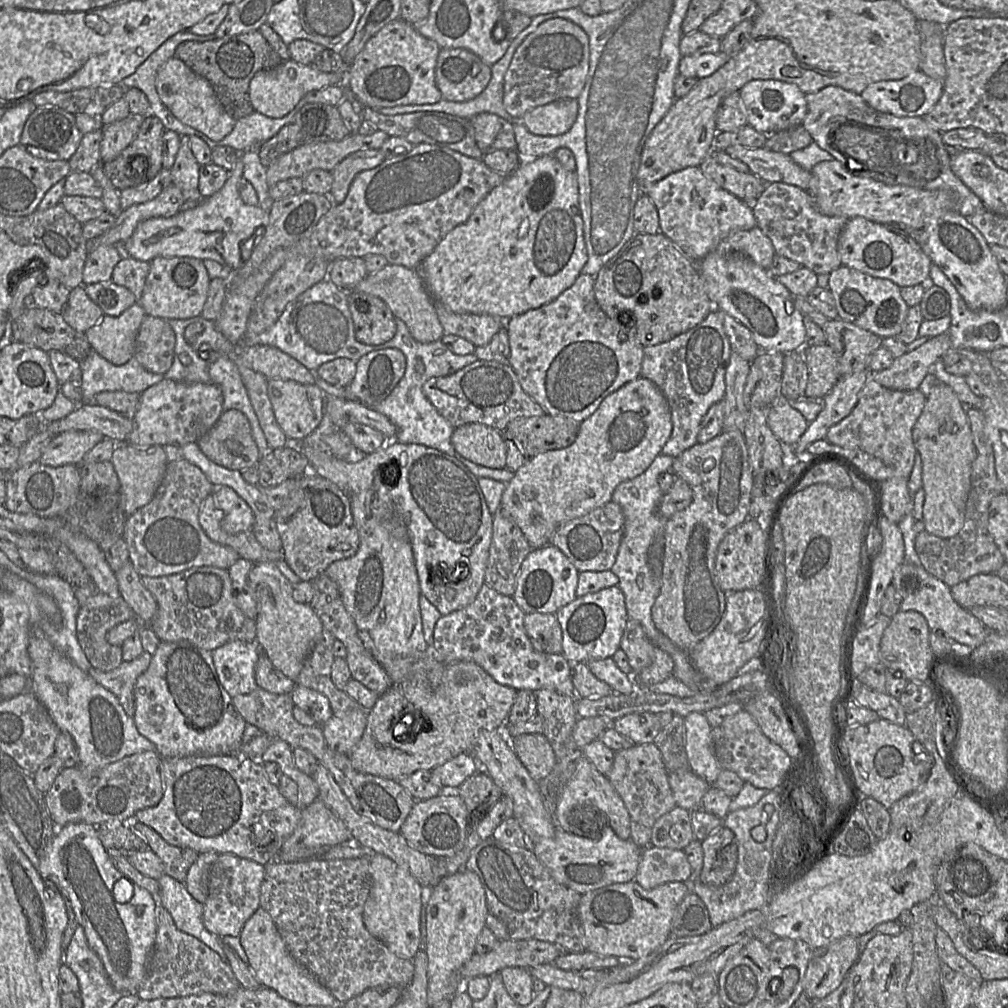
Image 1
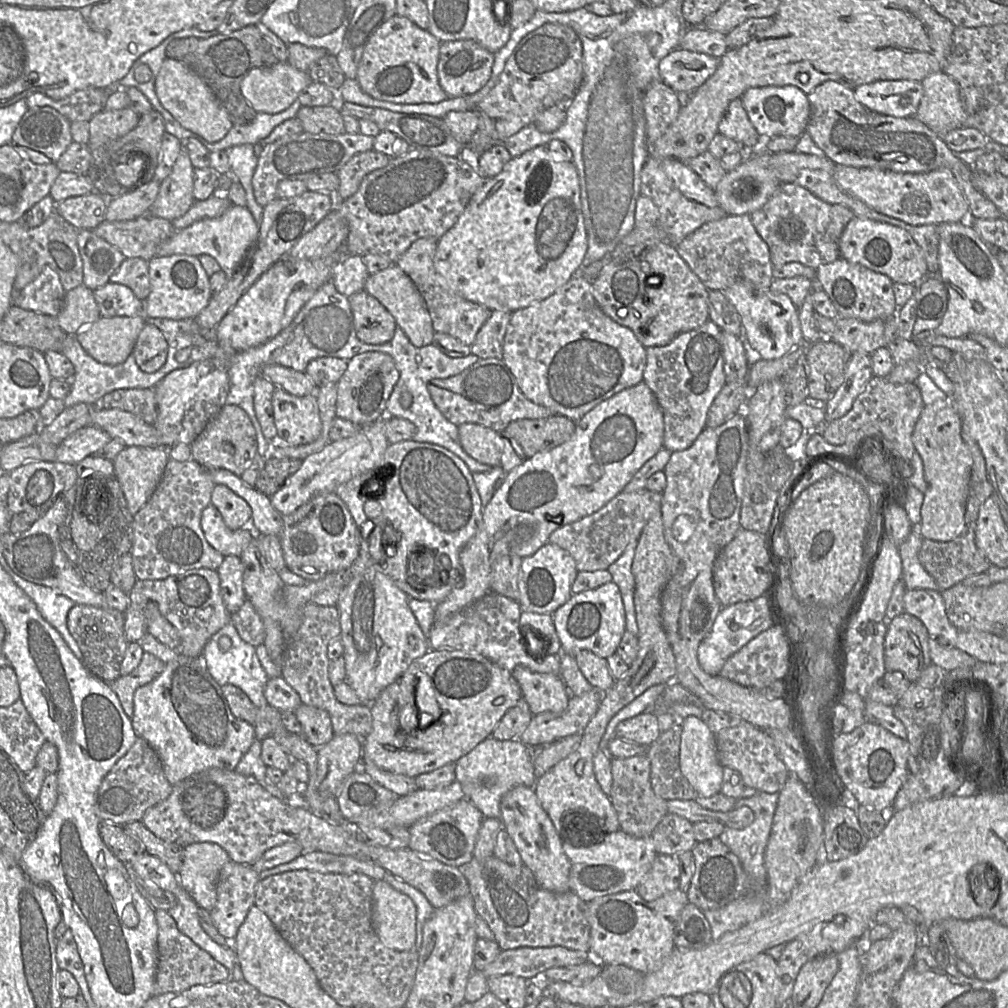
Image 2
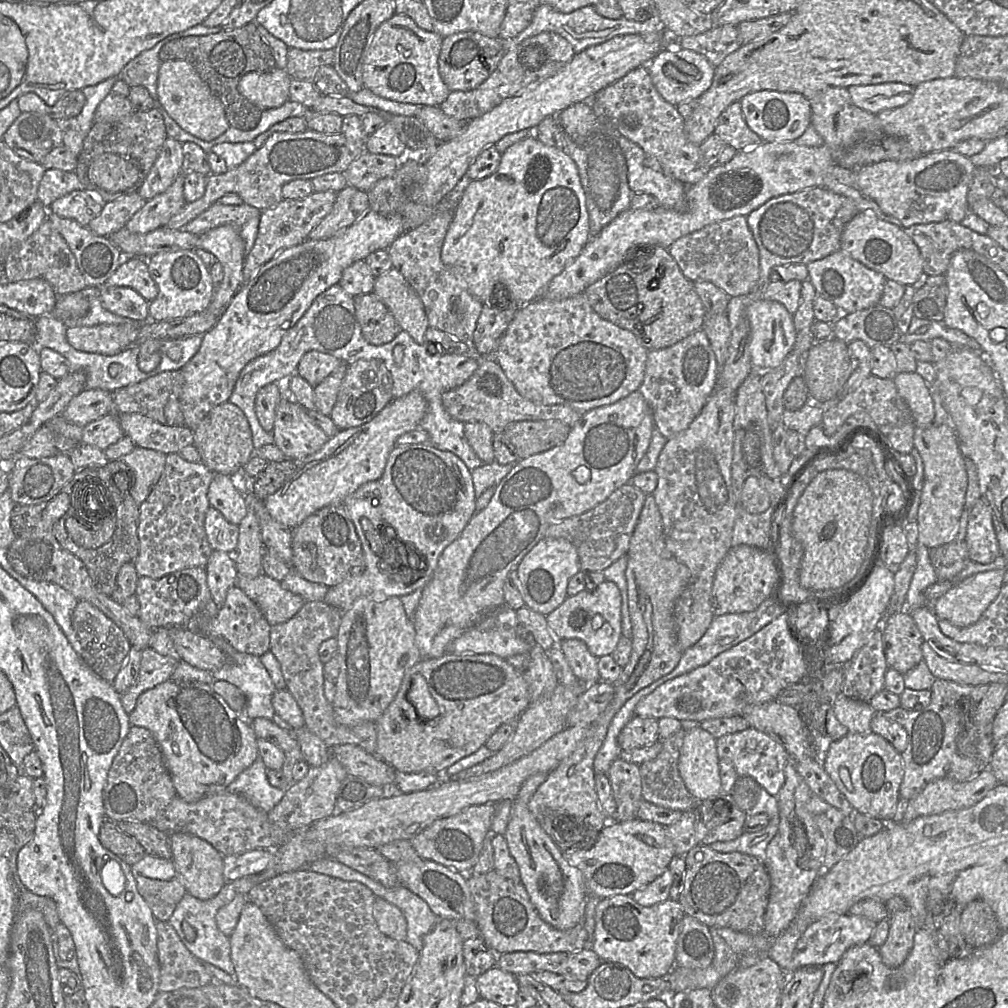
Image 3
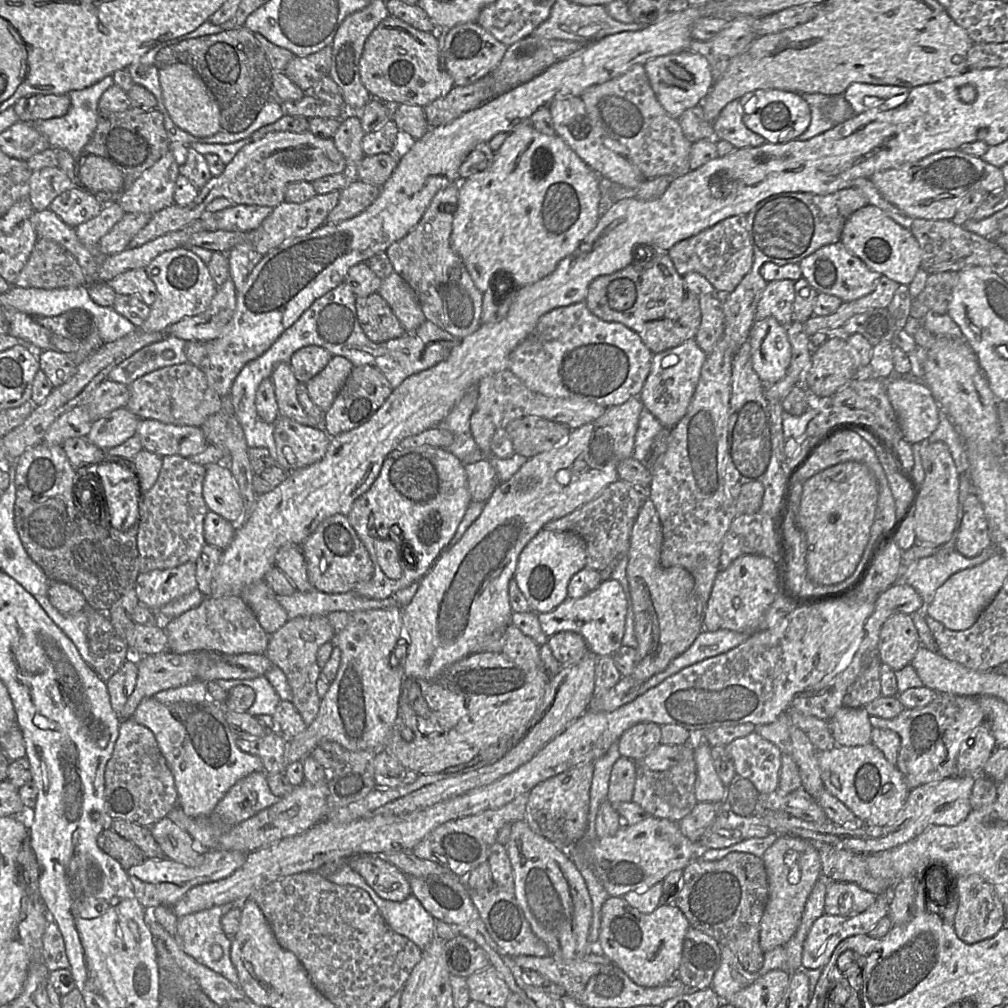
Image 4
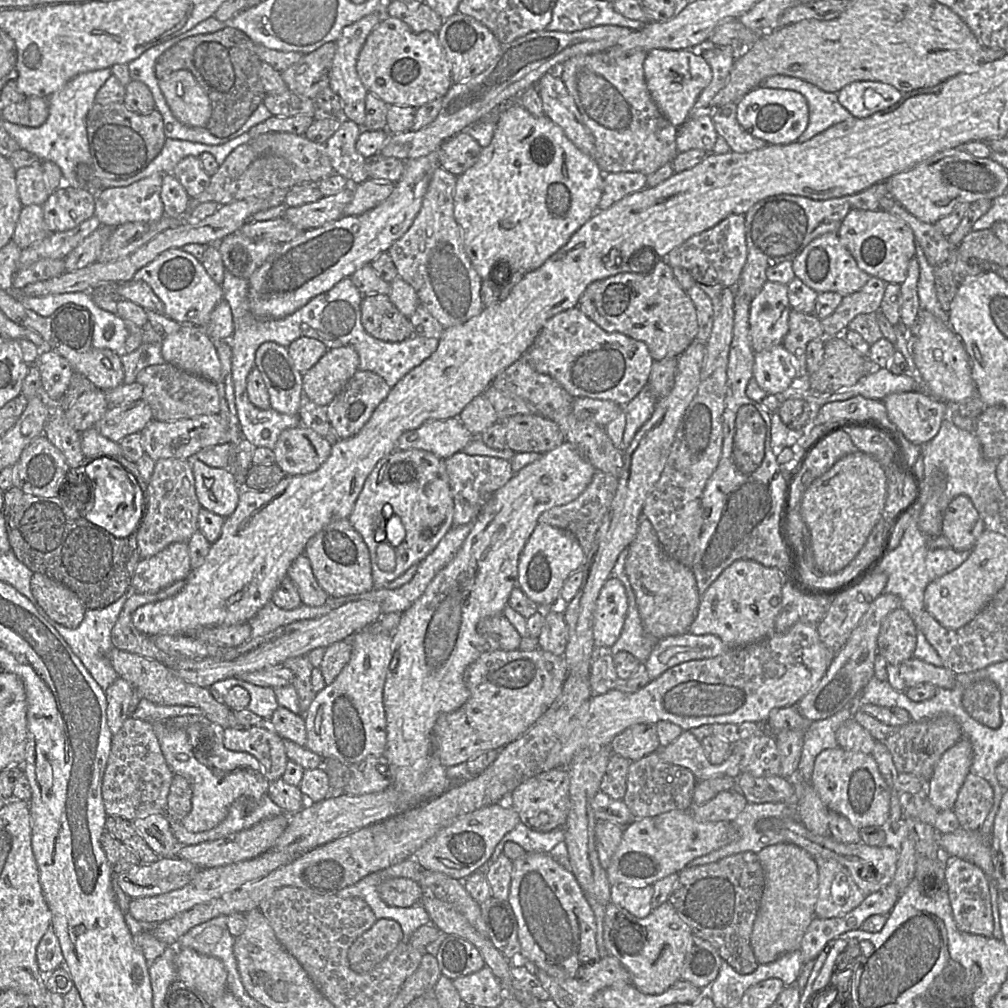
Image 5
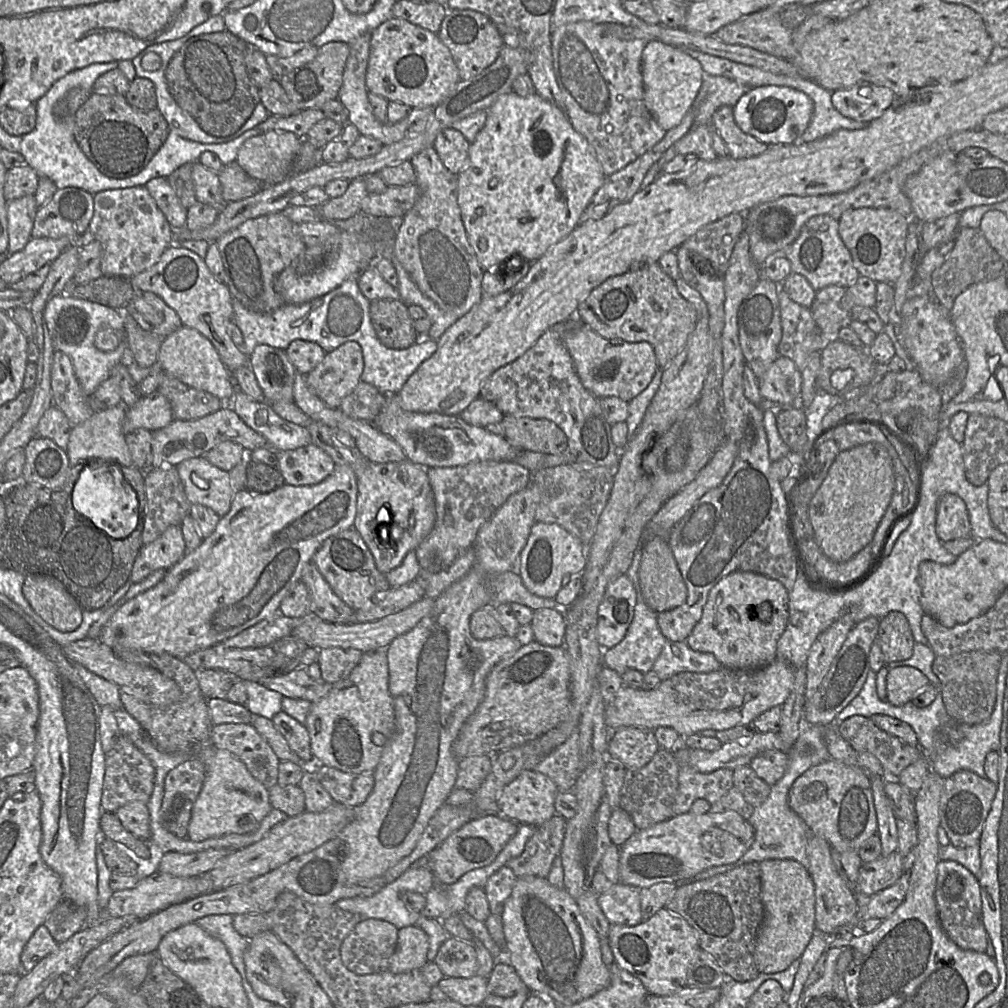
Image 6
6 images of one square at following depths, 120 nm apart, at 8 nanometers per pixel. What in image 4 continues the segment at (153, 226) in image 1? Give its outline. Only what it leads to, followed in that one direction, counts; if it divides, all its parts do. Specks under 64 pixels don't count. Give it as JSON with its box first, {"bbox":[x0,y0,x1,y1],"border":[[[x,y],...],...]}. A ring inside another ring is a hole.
{"bbox":[167,277,237,342],"border":[[[229,277],[217,290],[208,308],[201,314],[185,317],[167,329],[167,335],[172,335],[185,341],[208,342],[220,337],[232,320],[237,306],[237,290]]]}

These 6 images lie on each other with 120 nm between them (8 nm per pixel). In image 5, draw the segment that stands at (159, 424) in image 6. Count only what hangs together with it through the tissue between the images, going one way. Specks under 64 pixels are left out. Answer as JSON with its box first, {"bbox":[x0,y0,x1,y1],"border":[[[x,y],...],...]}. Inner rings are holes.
{"bbox":[93,399,153,443],"border":[[[139,399],[109,407],[103,417],[93,426],[107,439],[119,443],[124,437],[140,433],[153,420],[149,405]]]}

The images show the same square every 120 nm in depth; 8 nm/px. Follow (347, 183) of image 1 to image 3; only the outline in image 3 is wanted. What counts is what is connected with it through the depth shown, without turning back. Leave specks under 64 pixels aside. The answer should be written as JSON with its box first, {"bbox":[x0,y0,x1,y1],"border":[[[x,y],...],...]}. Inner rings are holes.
{"bbox":[344,151,398,191],"border":[[[365,151],[344,172],[348,185],[368,191],[379,180],[391,176],[398,168],[396,157]]]}

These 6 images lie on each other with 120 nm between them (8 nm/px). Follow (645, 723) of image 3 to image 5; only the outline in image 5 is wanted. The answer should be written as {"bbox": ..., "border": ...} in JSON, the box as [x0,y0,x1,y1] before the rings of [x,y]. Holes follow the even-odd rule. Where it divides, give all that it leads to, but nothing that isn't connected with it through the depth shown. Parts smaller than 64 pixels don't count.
{"bbox":[611,724,661,762],"border":[[[636,724],[618,734],[611,742],[613,755],[631,762],[640,760],[661,749],[656,725]]]}

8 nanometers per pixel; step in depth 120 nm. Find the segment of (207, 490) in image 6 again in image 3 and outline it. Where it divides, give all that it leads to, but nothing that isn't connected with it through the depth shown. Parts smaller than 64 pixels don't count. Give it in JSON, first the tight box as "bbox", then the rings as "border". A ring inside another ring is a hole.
{"bbox":[208,474,247,525],"border":[[[215,474],[208,488],[208,501],[231,524],[239,525],[247,514],[246,498],[236,480],[225,474]]]}

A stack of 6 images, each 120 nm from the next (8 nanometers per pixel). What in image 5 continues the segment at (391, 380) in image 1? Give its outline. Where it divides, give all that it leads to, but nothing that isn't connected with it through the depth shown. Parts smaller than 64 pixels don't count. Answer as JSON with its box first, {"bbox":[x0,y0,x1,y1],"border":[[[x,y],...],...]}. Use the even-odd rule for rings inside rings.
{"bbox":[326,369,391,439],"border":[[[360,369],[347,382],[345,387],[326,407],[328,420],[338,439],[348,439],[356,435],[371,418],[379,404],[388,396],[391,387],[385,380],[371,372]]]}

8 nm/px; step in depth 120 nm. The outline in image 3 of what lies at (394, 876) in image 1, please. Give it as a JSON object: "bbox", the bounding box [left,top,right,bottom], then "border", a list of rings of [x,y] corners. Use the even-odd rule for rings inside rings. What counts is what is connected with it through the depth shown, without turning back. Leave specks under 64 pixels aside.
{"bbox":[373,897,407,941],"border":[[[375,897],[373,916],[379,930],[387,937],[406,941],[407,922],[401,910],[381,897]]]}

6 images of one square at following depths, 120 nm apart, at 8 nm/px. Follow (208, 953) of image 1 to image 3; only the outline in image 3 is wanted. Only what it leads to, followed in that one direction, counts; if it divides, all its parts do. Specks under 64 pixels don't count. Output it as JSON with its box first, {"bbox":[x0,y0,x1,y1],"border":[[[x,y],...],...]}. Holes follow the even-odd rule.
{"bbox":[156,921,213,993],"border":[[[156,921],[156,929],[160,993],[199,988],[213,981],[205,964],[187,949],[168,921]]]}

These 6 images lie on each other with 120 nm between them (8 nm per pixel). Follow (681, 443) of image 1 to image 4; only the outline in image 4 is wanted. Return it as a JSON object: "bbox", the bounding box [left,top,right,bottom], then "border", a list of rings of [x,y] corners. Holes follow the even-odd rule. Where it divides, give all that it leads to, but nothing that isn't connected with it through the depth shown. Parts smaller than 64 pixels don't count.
{"bbox":[638,338,706,429],"border":[[[694,338],[652,355],[651,369],[638,397],[663,428],[672,429],[686,414],[706,357]]]}

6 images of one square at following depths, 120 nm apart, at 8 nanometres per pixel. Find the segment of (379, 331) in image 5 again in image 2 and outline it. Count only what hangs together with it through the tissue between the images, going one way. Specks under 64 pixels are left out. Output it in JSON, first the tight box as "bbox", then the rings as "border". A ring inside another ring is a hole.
{"bbox":[348,290,397,345],"border":[[[361,290],[348,298],[360,341],[381,345],[393,339],[397,327],[395,318],[374,296]]]}

